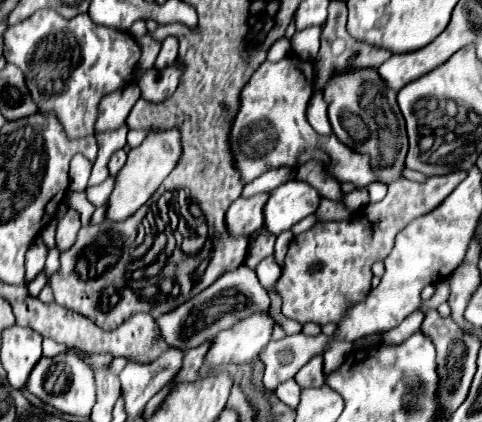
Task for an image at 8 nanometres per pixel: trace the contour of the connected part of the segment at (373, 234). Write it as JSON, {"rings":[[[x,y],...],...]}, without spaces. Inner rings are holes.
{"rings":[[[466,170],[450,172],[446,176],[426,178],[422,184],[400,178],[388,186],[388,196],[382,202],[368,204],[352,220],[318,222],[312,230],[294,236],[284,258],[282,274],[274,286],[276,294],[282,298],[282,314],[300,324],[338,324],[348,306],[358,304],[368,296],[372,282],[370,266],[390,254],[396,234],[408,222],[428,214],[448,198],[466,174]]]}

